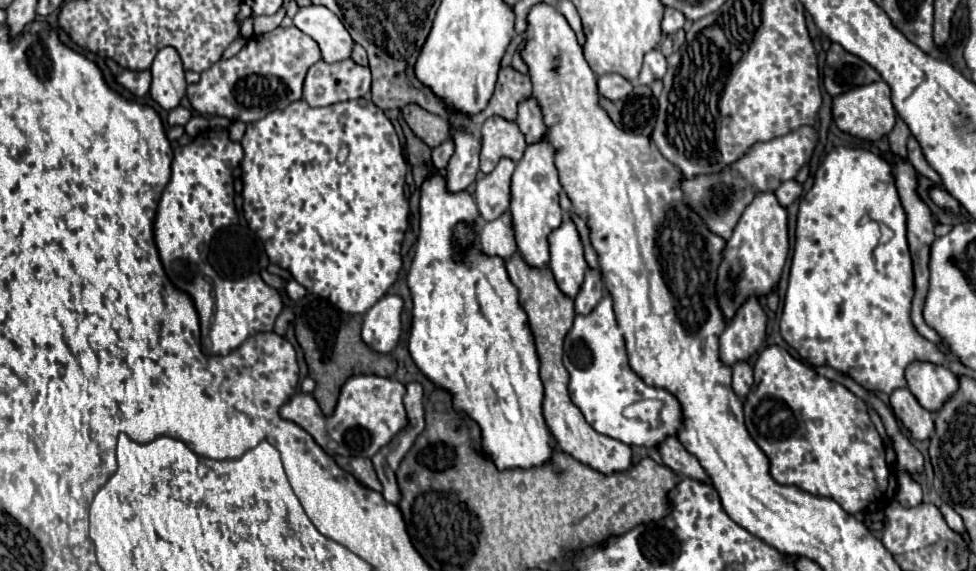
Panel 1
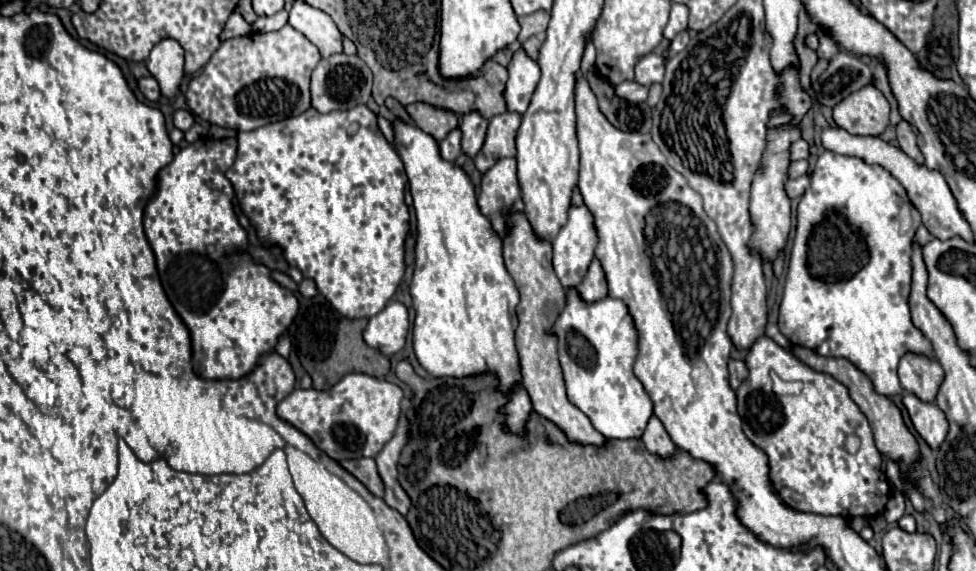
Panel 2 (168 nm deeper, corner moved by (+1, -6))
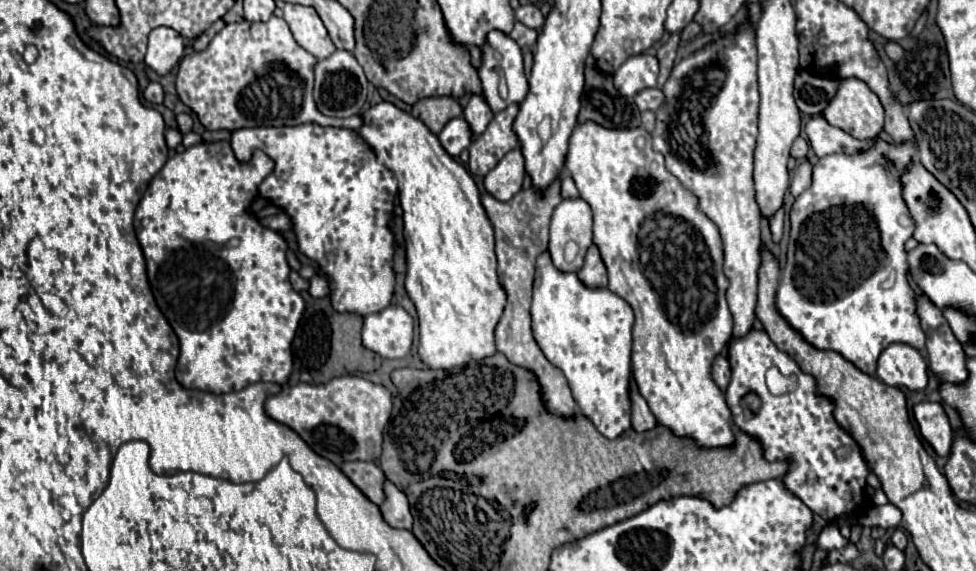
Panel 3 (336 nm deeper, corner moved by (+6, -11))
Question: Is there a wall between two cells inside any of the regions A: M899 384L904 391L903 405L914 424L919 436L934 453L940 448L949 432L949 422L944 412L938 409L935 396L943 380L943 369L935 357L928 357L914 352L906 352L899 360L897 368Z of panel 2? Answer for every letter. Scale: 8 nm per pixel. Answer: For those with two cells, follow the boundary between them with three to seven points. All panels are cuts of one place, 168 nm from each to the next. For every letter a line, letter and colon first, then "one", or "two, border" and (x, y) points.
A: two, border (904, 392), (906, 390), (909, 391), (923, 400), (934, 403)

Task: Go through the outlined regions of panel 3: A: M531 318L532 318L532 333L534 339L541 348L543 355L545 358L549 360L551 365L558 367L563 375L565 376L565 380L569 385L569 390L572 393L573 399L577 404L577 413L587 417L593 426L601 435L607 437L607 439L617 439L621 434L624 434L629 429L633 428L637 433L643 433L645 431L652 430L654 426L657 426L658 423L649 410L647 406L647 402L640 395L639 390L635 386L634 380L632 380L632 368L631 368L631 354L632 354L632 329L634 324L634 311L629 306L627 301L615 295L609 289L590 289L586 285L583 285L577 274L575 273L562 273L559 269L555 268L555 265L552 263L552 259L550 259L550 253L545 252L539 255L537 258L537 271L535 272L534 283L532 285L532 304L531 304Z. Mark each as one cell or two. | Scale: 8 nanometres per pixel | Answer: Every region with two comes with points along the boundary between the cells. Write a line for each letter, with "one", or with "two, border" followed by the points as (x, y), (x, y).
A: two, border (631, 379), (629, 381), (629, 403), (631, 405), (632, 427)

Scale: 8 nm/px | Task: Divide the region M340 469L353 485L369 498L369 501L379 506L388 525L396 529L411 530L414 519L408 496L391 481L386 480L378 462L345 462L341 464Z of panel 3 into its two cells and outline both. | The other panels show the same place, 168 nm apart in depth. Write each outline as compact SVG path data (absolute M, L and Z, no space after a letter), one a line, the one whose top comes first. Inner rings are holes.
M345 462L341 464L340 469L353 485L369 498L369 501L377 506L383 504L385 500L383 484L386 476L378 462Z
M384 481L383 484L385 500L379 506L382 517L388 525L396 529L411 530L414 519L410 511L408 496L391 481Z

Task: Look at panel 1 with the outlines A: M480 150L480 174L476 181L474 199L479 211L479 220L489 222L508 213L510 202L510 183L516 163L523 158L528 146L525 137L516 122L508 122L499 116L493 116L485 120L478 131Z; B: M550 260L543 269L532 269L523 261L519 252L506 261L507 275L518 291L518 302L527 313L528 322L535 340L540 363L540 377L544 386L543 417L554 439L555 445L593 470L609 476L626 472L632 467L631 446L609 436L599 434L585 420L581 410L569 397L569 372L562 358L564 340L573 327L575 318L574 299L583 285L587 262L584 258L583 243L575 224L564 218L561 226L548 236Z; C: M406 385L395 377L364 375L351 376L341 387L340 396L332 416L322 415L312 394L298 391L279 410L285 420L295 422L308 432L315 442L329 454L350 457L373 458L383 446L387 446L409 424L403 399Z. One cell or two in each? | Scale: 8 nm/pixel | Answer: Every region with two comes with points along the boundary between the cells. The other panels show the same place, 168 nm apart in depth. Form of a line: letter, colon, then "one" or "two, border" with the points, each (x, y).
A: two, border (515, 163), (508, 157), (503, 157), (489, 173), (481, 175)
B: two, border (548, 265), (556, 286), (573, 299)
C: one

